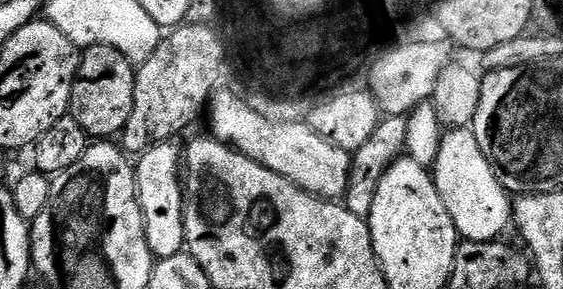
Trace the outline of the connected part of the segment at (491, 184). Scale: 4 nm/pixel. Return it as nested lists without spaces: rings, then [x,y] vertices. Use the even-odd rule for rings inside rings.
[[[451,128],[441,140],[441,152],[433,167],[433,177],[445,209],[457,228],[460,239],[468,242],[493,242],[504,237],[513,222],[513,202],[499,180],[494,165],[481,152],[471,128]]]

